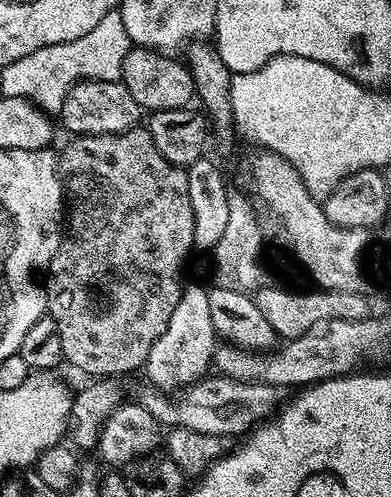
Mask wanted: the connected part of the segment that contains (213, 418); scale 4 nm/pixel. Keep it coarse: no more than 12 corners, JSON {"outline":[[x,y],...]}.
{"outline":[[207,375],[137,402],[162,426],[245,437],[286,403],[284,386]]}

